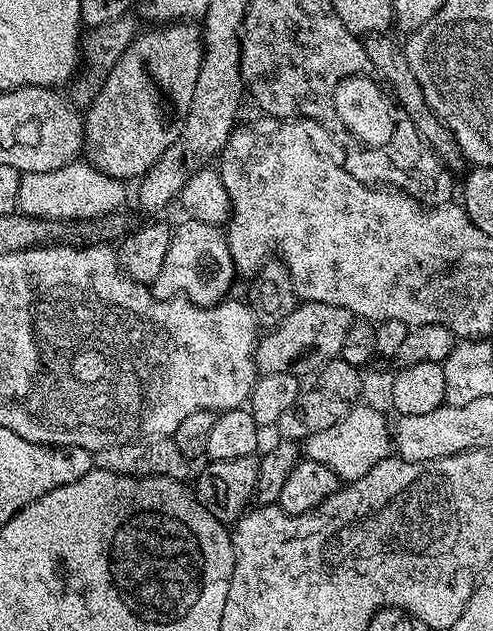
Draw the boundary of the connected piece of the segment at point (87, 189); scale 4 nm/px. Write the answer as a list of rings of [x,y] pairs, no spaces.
[[[75,159],[69,165],[50,171],[24,173],[18,178],[18,209],[30,217],[68,221],[72,217],[102,217],[114,213],[126,201],[127,182],[104,175],[85,160]]]

